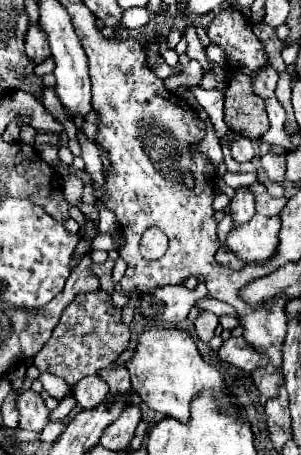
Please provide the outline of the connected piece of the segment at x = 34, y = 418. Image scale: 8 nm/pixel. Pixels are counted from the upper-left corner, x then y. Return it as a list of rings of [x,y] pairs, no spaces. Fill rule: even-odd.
[[[27,390],[17,400],[19,408],[19,428],[41,432],[49,422],[49,408],[45,406],[41,394]]]

